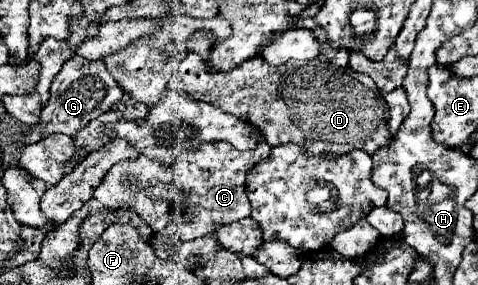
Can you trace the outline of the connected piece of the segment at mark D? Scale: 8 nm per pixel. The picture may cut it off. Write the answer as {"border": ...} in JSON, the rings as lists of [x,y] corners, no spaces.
{"border":[[[189,51],[189,55],[181,61],[179,71],[171,77],[169,89],[179,89],[189,93],[197,101],[211,103],[215,107],[221,107],[225,113],[231,113],[239,117],[241,121],[253,125],[259,129],[267,143],[271,147],[281,143],[295,143],[299,145],[309,157],[321,157],[321,155],[345,155],[353,149],[361,149],[367,155],[373,155],[375,151],[387,147],[393,139],[393,135],[387,129],[387,103],[377,89],[377,85],[365,77],[363,73],[351,71],[349,67],[337,67],[333,63],[321,63],[321,61],[287,61],[279,67],[269,65],[263,57],[253,57],[243,61],[239,67],[235,67],[229,73],[211,73],[205,67],[205,61],[201,55]]]}

